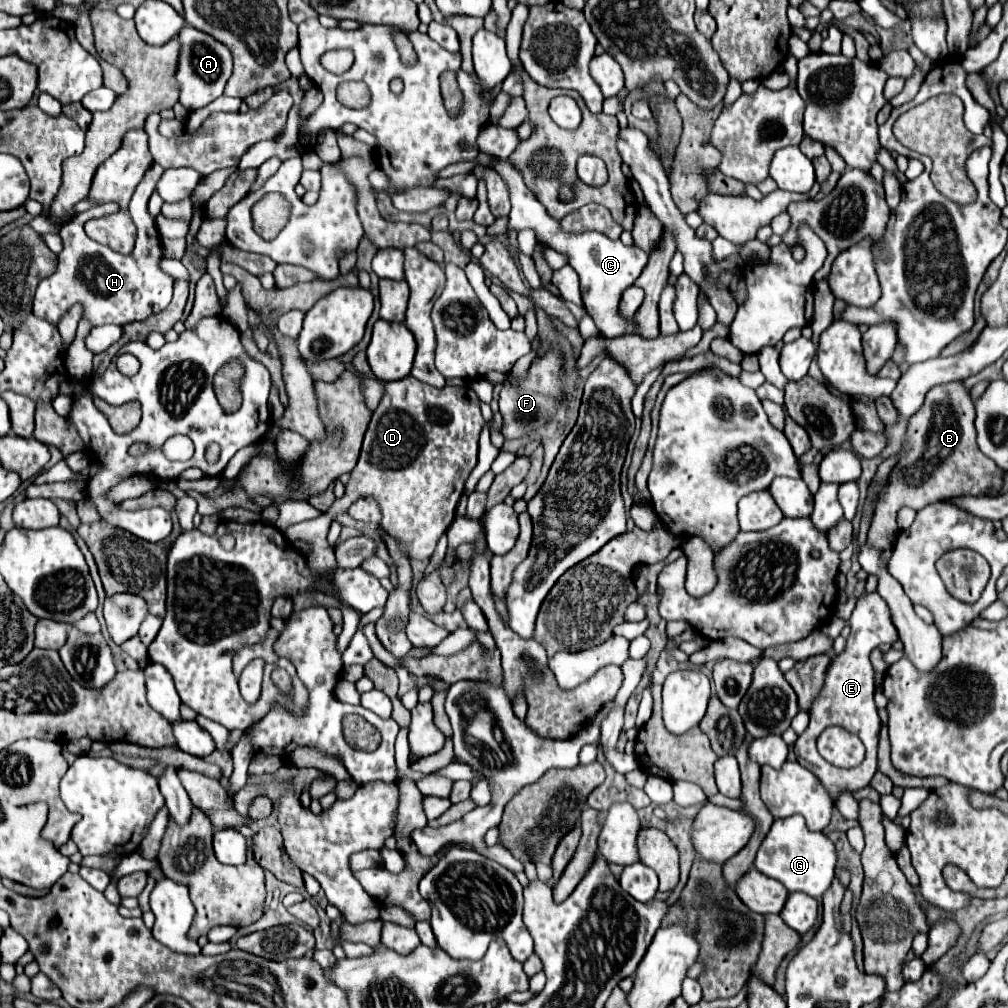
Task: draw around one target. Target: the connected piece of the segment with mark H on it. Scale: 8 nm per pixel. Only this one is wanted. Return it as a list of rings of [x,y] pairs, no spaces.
[[[153,164],[149,172],[145,174],[145,178],[139,182],[129,202],[129,214],[137,226],[137,242],[129,256],[123,256],[103,244],[97,244],[83,230],[83,224],[87,220],[85,216],[113,214],[115,210],[119,210],[119,204],[109,202],[109,204],[93,206],[91,210],[81,212],[69,222],[65,222],[65,226],[59,232],[65,248],[59,254],[57,270],[49,278],[45,278],[37,288],[35,302],[33,302],[35,316],[45,318],[51,324],[57,324],[67,308],[71,308],[75,302],[81,302],[85,308],[83,316],[91,320],[93,326],[101,326],[101,324],[123,326],[135,320],[149,318],[151,314],[159,314],[161,310],[169,306],[173,296],[173,278],[159,270],[161,240],[155,228],[155,220],[147,212],[149,196],[153,194],[161,174],[163,174],[163,168],[159,164]]]

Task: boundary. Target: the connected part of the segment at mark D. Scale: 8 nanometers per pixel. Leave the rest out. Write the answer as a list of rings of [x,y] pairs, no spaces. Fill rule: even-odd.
[[[413,376],[387,382],[385,396],[367,428],[359,462],[345,486],[345,496],[336,499],[326,513],[313,520],[291,524],[283,532],[289,542],[307,540],[311,544],[311,554],[307,556],[311,574],[317,578],[319,590],[341,604],[343,632],[337,640],[339,652],[351,642],[359,624],[359,614],[339,598],[329,578],[337,568],[335,554],[327,544],[329,524],[359,496],[375,496],[383,512],[381,528],[401,540],[411,560],[431,558],[437,540],[455,520],[455,506],[465,490],[465,480],[477,464],[477,442],[483,426],[485,420],[481,416],[479,398],[467,386],[433,388]]]

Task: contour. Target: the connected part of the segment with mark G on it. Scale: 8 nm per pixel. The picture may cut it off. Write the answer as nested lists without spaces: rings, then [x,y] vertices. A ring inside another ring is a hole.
[[[799,814],[781,820],[777,818],[761,842],[755,858],[755,868],[759,872],[779,880],[789,892],[805,892],[813,898],[823,896],[823,892],[831,886],[835,878],[835,864],[837,854],[833,842],[821,832],[811,832]]]

